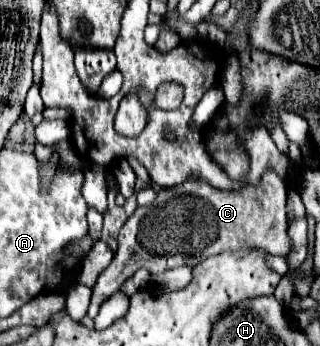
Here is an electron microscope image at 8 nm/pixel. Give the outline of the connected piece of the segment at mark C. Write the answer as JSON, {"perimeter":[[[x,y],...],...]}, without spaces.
{"perimeter":[[[268,168],[256,186],[244,184],[240,190],[220,190],[200,178],[160,190],[150,206],[136,208],[118,236],[118,250],[112,264],[98,276],[92,290],[88,316],[96,318],[100,304],[120,290],[120,284],[138,268],[162,274],[176,266],[196,266],[224,250],[260,248],[274,256],[288,256],[292,242],[288,238],[286,182]]]}

